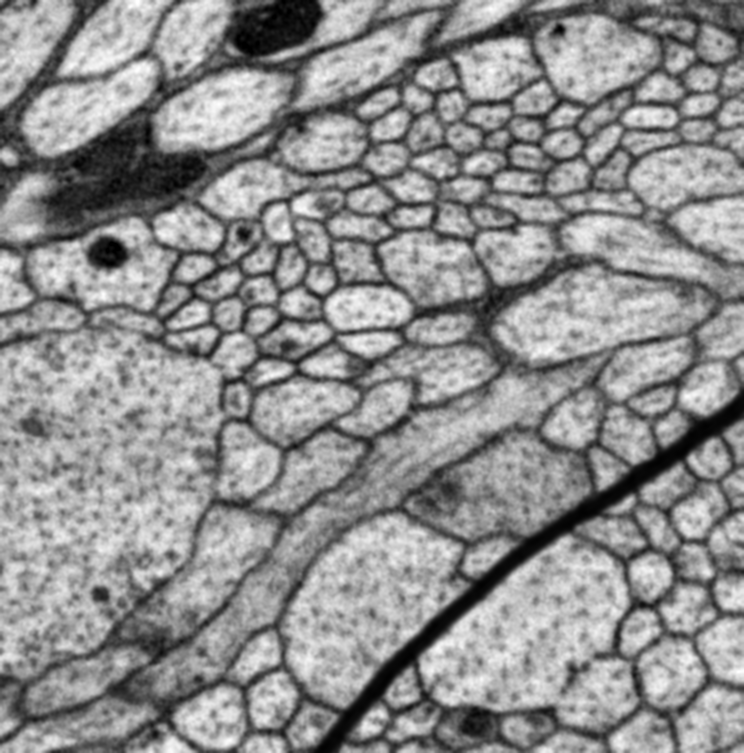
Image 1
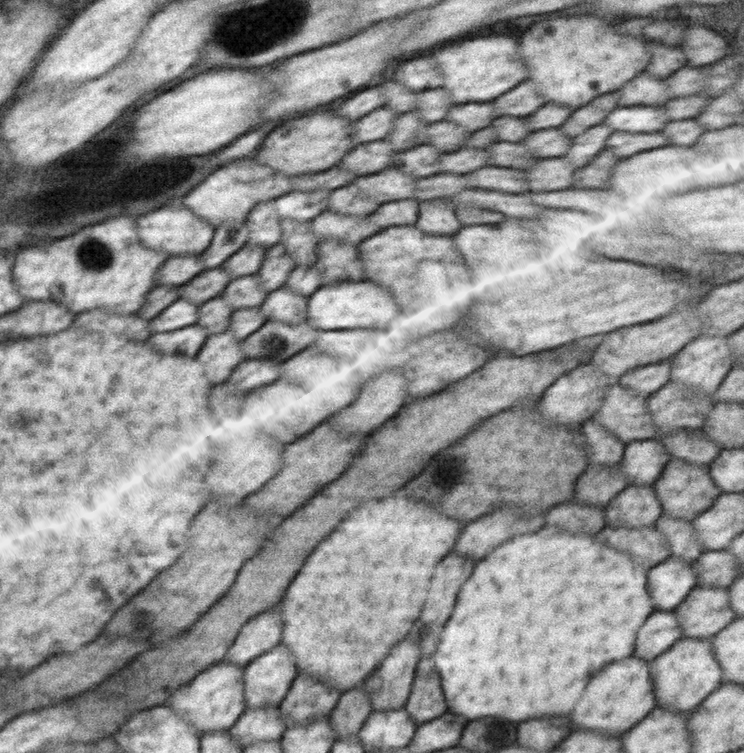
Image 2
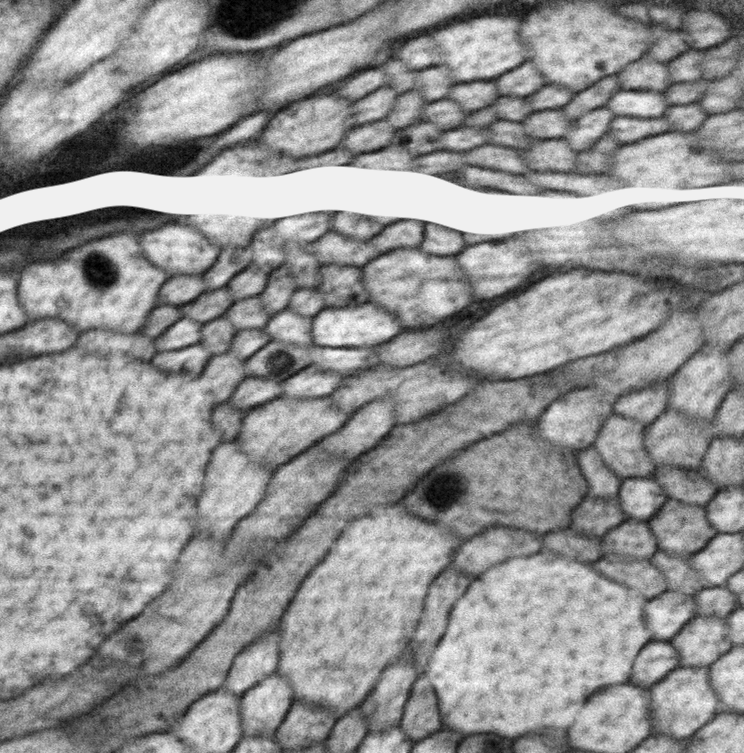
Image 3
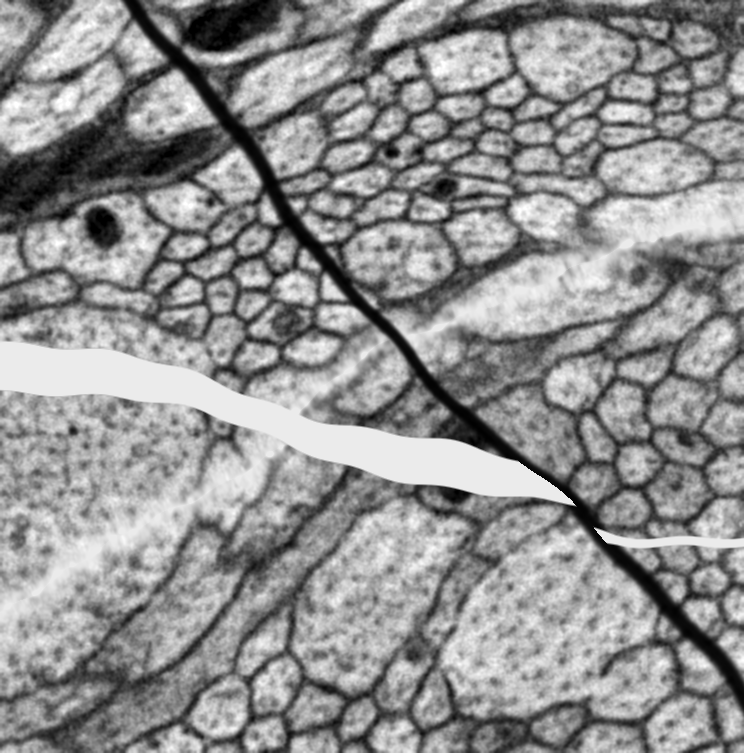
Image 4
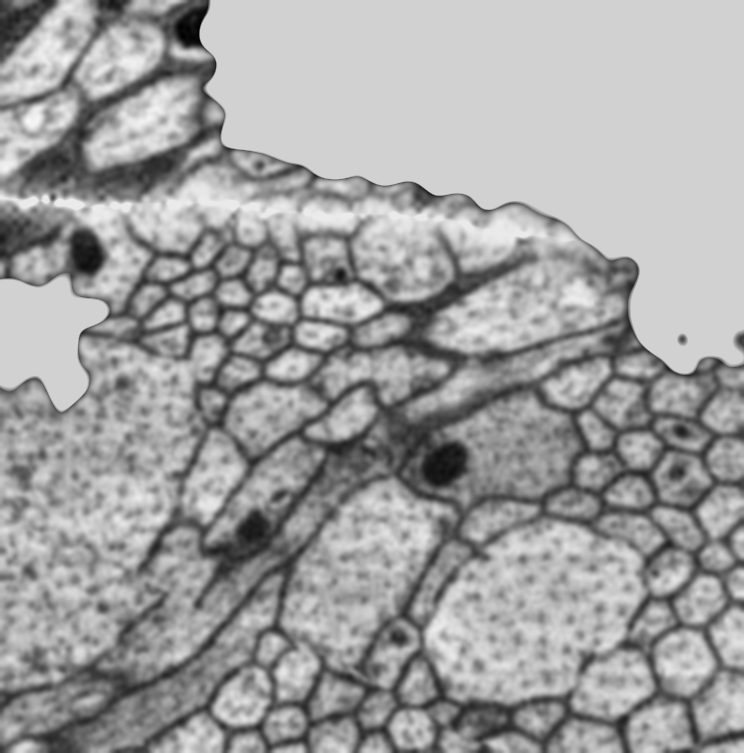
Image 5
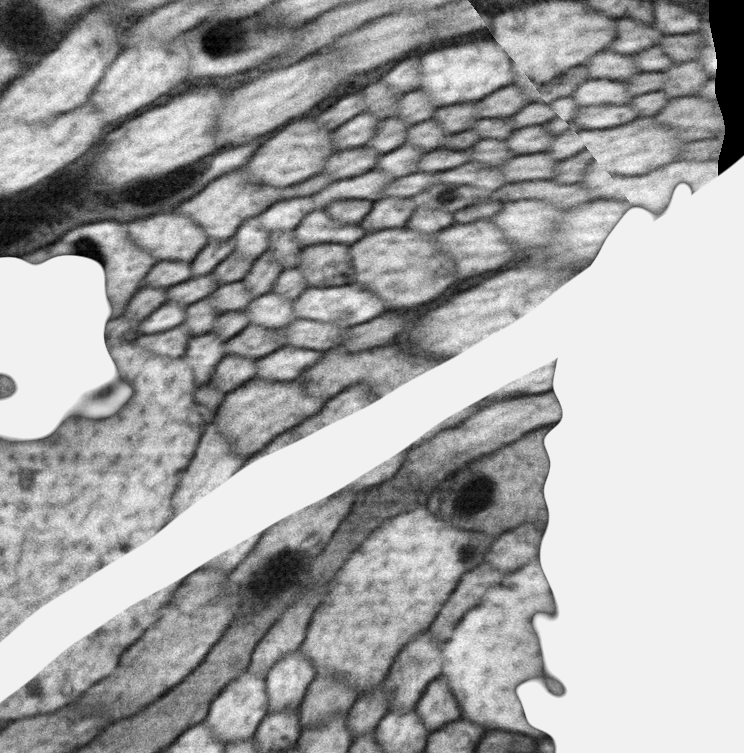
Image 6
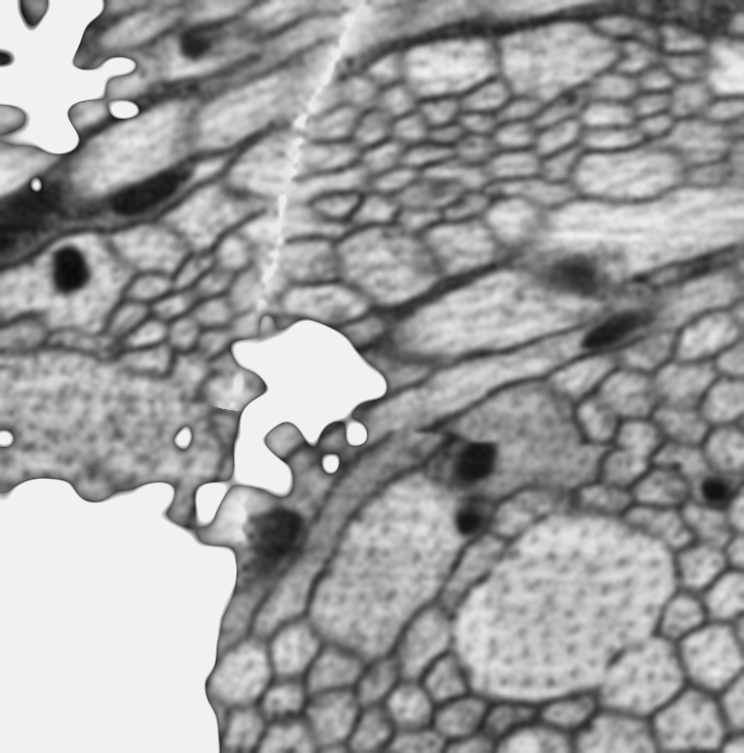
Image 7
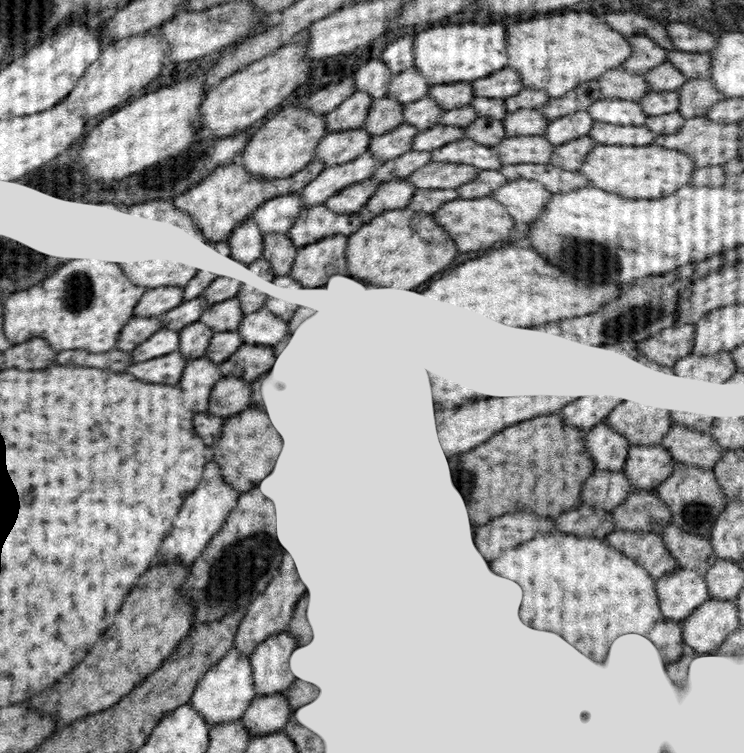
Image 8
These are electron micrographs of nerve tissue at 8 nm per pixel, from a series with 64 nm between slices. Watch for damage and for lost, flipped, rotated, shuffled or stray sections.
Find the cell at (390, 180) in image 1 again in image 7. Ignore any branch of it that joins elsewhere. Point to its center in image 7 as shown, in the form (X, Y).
(354, 179)

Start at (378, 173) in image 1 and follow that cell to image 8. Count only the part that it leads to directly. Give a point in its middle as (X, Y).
(337, 148)

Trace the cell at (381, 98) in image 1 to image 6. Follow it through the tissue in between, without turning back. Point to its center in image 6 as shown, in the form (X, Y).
(352, 105)

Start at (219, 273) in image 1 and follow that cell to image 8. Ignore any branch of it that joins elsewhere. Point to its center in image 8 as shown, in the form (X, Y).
(185, 313)

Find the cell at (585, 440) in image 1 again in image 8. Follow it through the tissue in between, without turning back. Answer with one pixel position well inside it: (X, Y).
(587, 411)

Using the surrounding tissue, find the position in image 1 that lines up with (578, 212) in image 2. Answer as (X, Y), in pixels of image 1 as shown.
(590, 214)

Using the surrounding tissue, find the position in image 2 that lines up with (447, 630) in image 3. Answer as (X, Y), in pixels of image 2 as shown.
(454, 612)

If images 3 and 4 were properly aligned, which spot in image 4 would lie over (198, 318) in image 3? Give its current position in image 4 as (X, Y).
(206, 273)

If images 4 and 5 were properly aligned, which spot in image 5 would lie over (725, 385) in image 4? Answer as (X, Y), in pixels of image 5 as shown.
(719, 382)

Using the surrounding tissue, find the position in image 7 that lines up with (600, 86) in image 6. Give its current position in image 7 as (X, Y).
(610, 105)

